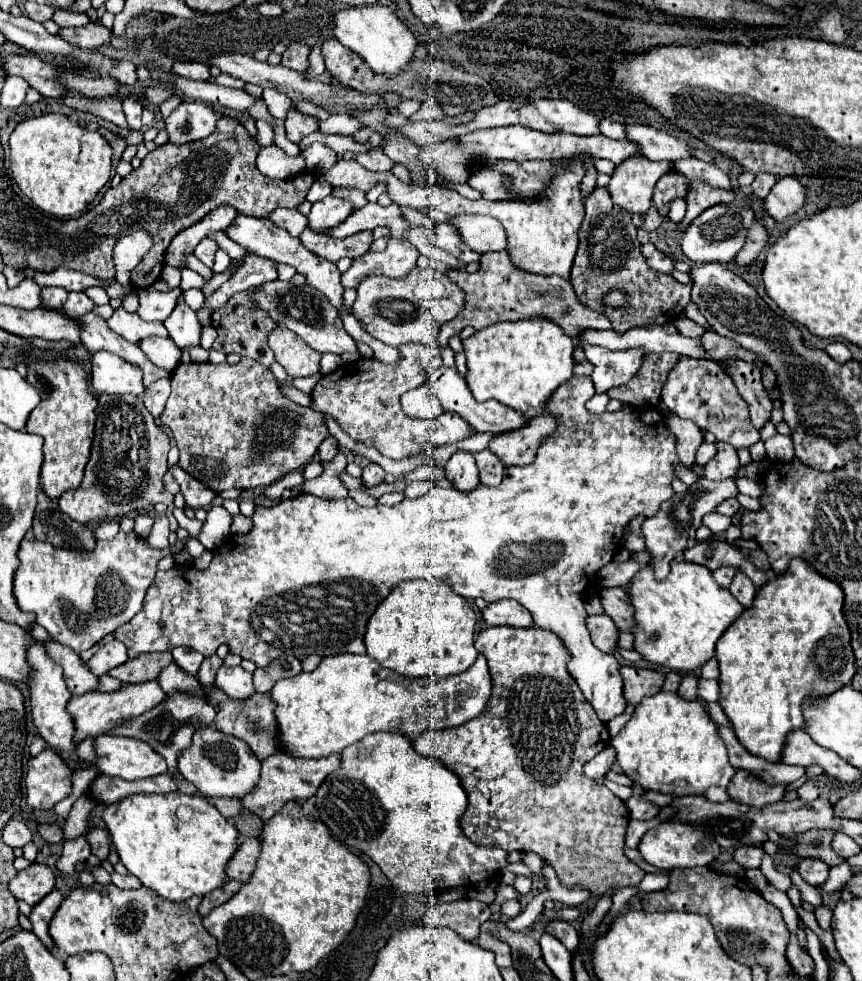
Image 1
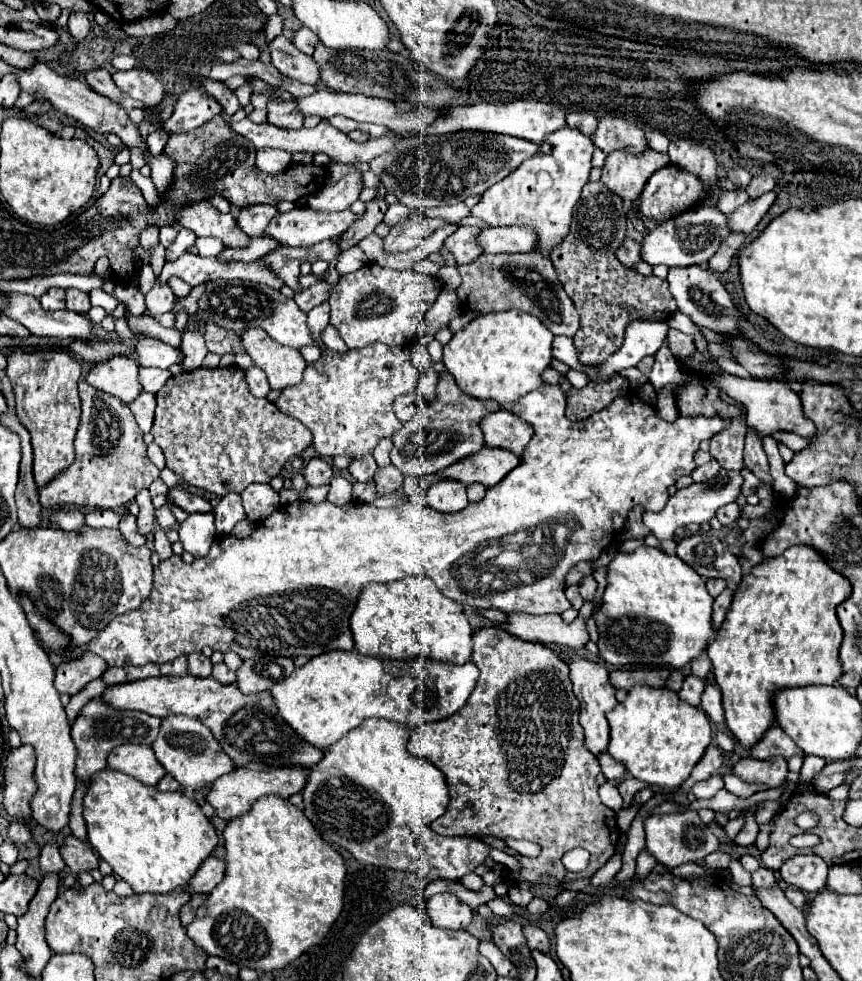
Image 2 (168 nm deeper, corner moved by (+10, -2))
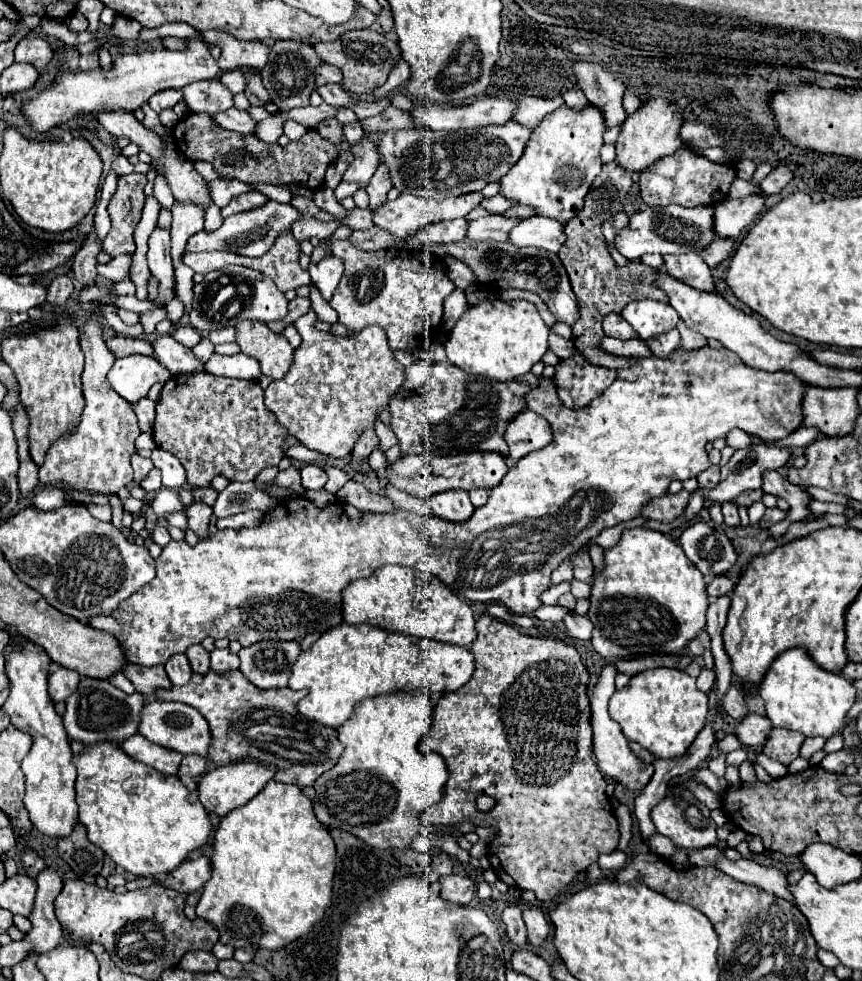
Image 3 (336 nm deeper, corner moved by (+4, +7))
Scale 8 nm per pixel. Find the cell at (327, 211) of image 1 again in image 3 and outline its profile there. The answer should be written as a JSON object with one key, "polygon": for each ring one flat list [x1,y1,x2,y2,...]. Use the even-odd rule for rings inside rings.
{"polygon":[[365,137,361,147,353,149,353,155,355,155,355,161,347,167,343,181,359,185,359,189,367,189,367,183,373,179,375,169,379,165,379,153,375,145,369,141,369,137]]}

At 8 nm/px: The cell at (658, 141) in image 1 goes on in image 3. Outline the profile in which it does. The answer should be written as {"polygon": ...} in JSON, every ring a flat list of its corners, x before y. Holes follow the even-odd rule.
{"polygon":[[577,61,573,63,573,69,585,97,601,111,605,127,611,129,623,125,627,119,627,111,623,109,625,85,621,83,621,79,613,77,611,73,603,71,601,65,591,61]]}

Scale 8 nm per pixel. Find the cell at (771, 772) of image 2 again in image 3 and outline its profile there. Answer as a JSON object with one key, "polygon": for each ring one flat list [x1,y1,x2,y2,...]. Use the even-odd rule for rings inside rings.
{"polygon":[[773,729,767,743,763,745,763,753,783,765,789,765,793,759,799,757,799,747,803,739,805,735,799,735,797,731]]}

